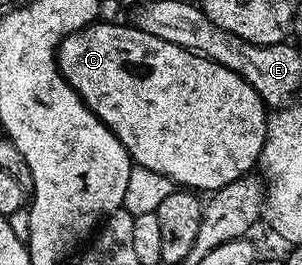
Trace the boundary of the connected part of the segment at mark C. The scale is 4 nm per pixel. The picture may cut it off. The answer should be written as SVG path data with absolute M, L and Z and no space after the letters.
M99 20L93 26L85 26L82 30L72 32L58 46L58 69L66 77L68 85L81 96L82 103L118 137L120 144L124 144L134 166L143 166L152 172L160 172L179 187L189 188L194 192L219 190L232 184L232 180L245 178L255 169L258 157L262 155L262 145L266 139L268 107L256 92L256 88L252 88L252 84L248 84L248 80L244 80L236 72L224 68L224 64L216 64L202 54L193 54L190 50L180 48L176 44L168 44L168 40L160 40L160 36L152 36L133 24L117 26L114 22Z

